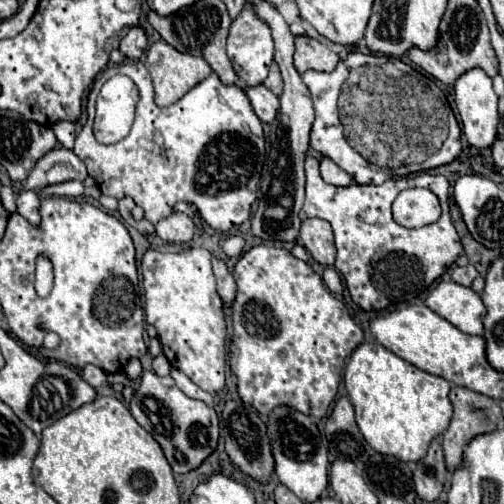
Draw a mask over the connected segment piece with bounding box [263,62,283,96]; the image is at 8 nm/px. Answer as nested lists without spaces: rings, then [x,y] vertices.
[[[275,62],[271,64],[269,76],[265,78],[263,86],[265,86],[265,88],[269,88],[269,90],[271,90],[275,96],[279,96],[279,94],[281,94],[281,90],[283,90],[283,80],[281,80],[281,72],[279,72],[279,66],[277,66]]]

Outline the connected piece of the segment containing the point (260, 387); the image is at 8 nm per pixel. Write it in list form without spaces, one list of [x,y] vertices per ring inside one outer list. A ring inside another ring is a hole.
[[[253,246],[239,258],[233,276],[237,282],[237,298],[233,304],[229,366],[237,376],[239,398],[263,416],[269,416],[275,406],[291,406],[301,414],[323,418],[337,396],[347,356],[363,342],[363,330],[353,322],[345,304],[329,292],[321,276],[285,248]]]

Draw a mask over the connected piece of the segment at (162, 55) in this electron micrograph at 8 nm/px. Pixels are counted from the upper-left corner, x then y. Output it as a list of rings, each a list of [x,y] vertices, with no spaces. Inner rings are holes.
[[[159,40],[155,42],[145,58],[145,66],[153,78],[153,86],[155,86],[155,104],[157,106],[169,106],[173,102],[177,102],[181,96],[185,96],[193,86],[197,86],[199,82],[203,82],[209,74],[211,74],[211,66],[199,58],[199,56],[189,56],[189,54],[181,54],[177,52],[173,46],[169,46],[167,42]]]

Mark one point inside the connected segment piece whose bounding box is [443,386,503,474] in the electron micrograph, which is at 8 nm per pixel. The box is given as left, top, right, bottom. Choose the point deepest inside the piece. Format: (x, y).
(474, 414)

